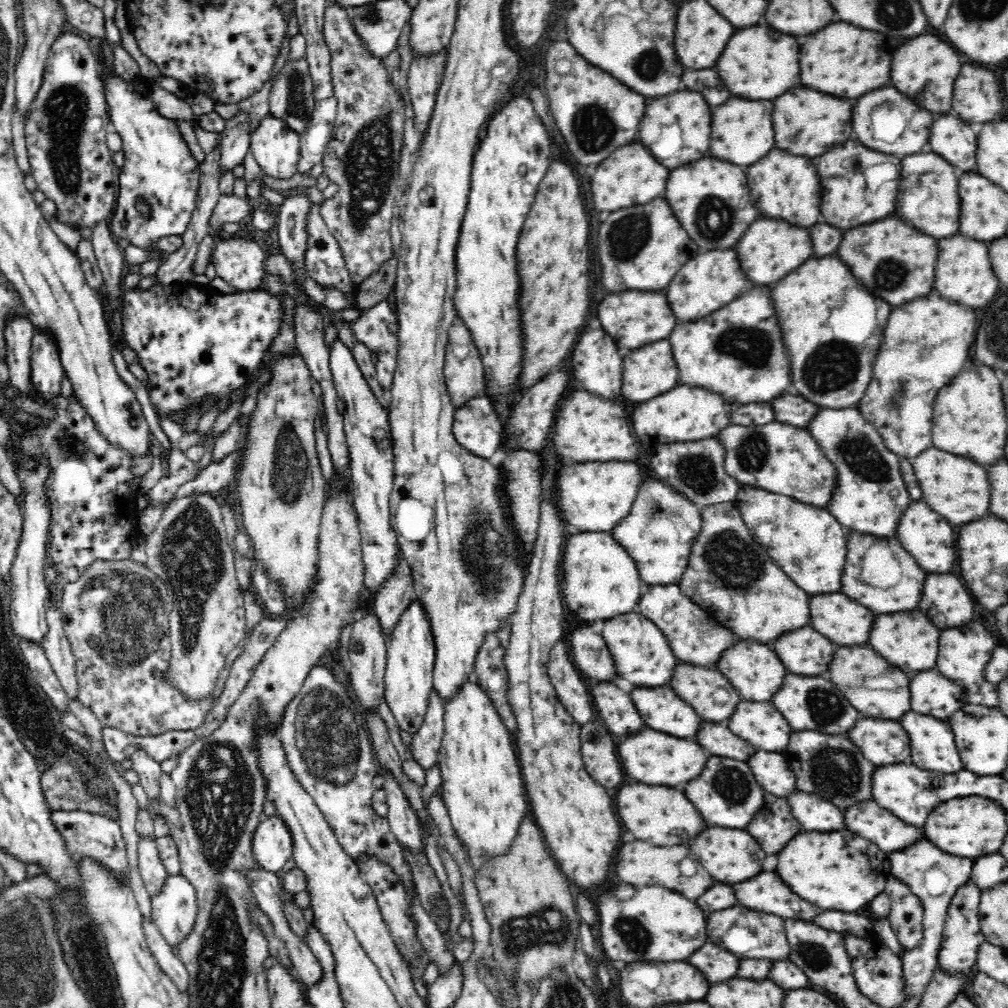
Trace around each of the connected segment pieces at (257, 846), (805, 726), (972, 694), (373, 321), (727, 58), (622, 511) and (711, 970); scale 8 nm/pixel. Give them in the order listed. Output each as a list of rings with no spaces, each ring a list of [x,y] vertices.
[[[282,816],[264,818],[254,833],[253,852],[262,868],[276,872],[293,857],[292,831]]]
[[[790,674],[772,704],[786,716],[794,730],[818,730],[822,734],[846,734],[858,720],[858,710],[848,698],[822,676],[794,676]]]
[[[970,622],[962,628],[950,628],[950,630],[942,632],[942,648],[940,648],[940,656],[938,656],[938,670],[946,678],[956,680],[958,684],[962,684],[966,688],[967,699],[971,704],[988,706],[989,708],[999,707],[997,686],[984,678],[984,670],[986,670],[986,664],[992,658],[994,648],[996,648],[994,638],[986,630],[986,626],[980,624],[980,622]]]
[[[388,299],[366,309],[360,321],[350,324],[356,339],[364,341],[372,352],[376,352],[378,362],[375,370],[380,388],[384,392],[392,390],[398,357],[398,320],[395,306]]]
[[[772,26],[742,28],[730,38],[718,70],[734,94],[750,96],[752,100],[772,100],[794,84],[800,84],[800,40]]]
[[[590,462],[590,464],[576,464],[574,468],[568,466],[562,470],[558,478],[558,504],[562,504],[562,514],[582,532],[608,532],[612,530],[622,518],[630,514],[630,508],[638,496],[640,482],[644,480],[642,470],[634,462]]]
[[[712,942],[704,944],[690,960],[694,960],[694,964],[698,964],[702,972],[706,972],[706,978],[710,982],[722,982],[734,978],[740,970],[740,958]]]

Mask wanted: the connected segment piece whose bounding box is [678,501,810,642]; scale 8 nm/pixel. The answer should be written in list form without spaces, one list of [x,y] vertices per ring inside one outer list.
[[[733,501],[709,504],[703,506],[700,511],[701,530],[694,539],[692,555],[688,562],[689,568],[678,583],[682,587],[682,592],[685,592],[694,602],[702,603],[704,602],[700,593],[702,582],[727,590],[731,600],[734,600],[734,608],[730,610],[732,628],[742,638],[756,638],[762,642],[770,642],[784,636],[782,632],[788,634],[788,632],[808,626],[810,624],[810,596],[804,590],[800,590],[784,569],[774,562],[766,546],[753,538],[752,530],[748,528],[738,509],[738,503]]]

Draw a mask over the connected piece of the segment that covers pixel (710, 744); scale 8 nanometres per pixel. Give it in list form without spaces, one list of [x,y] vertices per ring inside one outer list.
[[[720,724],[702,726],[702,732],[698,732],[698,742],[712,754],[736,760],[748,760],[752,754],[756,754],[756,748],[750,742],[742,740],[740,736],[732,734],[726,726]]]

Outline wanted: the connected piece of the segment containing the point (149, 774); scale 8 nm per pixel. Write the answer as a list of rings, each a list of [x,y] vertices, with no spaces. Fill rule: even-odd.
[[[140,745],[135,751],[130,753],[129,758],[132,760],[132,769],[139,775],[140,784],[145,789],[148,799],[158,799],[160,797],[161,763],[156,761],[150,753]]]

